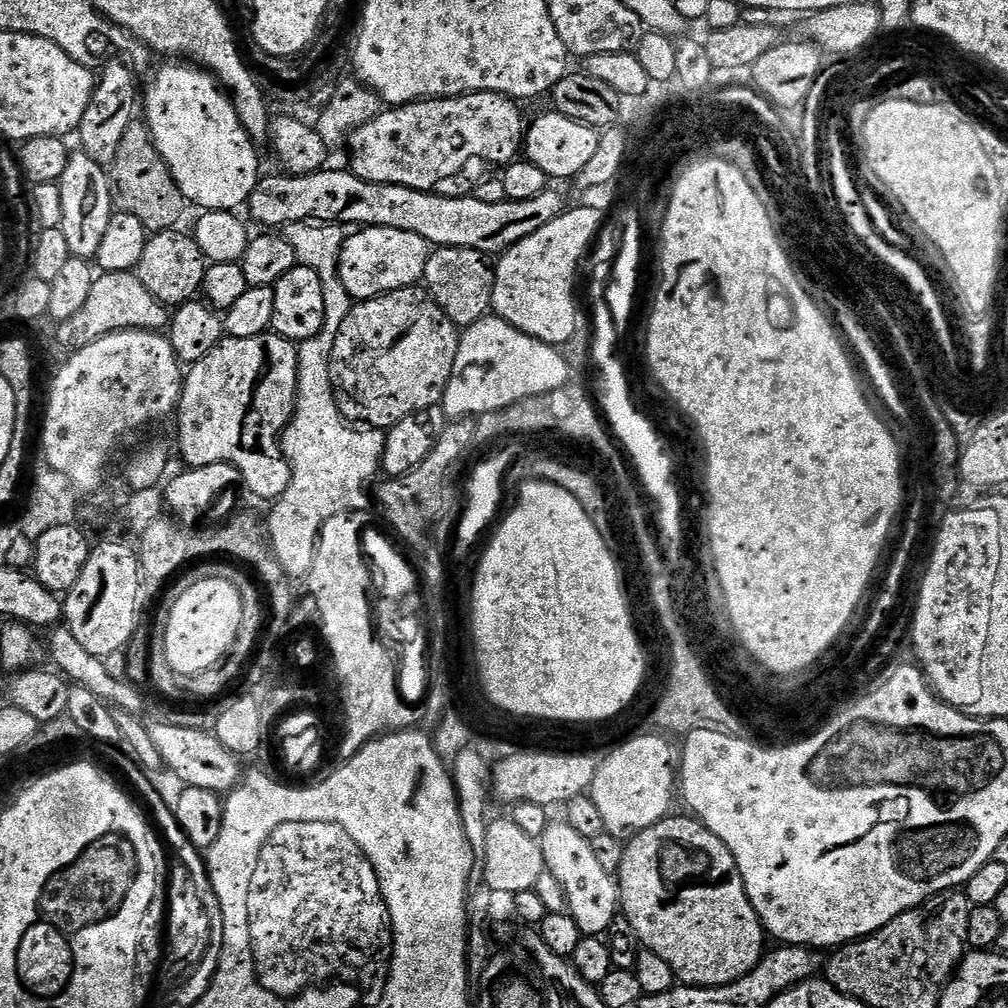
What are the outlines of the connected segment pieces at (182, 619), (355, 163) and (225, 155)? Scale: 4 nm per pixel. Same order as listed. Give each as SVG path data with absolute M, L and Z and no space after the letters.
M218 578L198 582L186 590L169 611L169 618L165 622L166 662L177 677L210 670L210 666L223 660L230 646L234 646L238 626L242 626L242 598L238 598L238 590L234 590L230 582Z
M468 92L464 96L446 96L389 107L348 137L346 152L352 155L350 171L358 178L375 184L397 184L419 192L435 192L440 188L436 193L438 196L448 196L449 186L455 186L456 196L467 196L469 194L464 187L470 184L470 177L456 176L459 172L484 178L489 175L488 168L495 164L507 166L521 155L526 119L520 108L521 105L511 96L497 92Z
M165 64L165 68L157 70L148 93L143 93L142 116L170 174L174 174L174 182L178 182L178 190L182 190L189 205L197 204L204 212L243 209L261 180L262 171L257 145L242 126L232 97L211 72L199 66Z

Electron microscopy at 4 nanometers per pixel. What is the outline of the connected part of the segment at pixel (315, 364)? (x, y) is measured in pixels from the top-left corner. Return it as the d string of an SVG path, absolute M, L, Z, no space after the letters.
M289 224L283 229L282 234L290 246L294 246L294 254L297 261L303 267L314 270L318 278L322 278L322 295L326 301L326 314L322 330L312 340L305 340L296 349L298 354L298 386L296 387L296 409L292 412L292 420L282 433L282 447L284 458L292 467L290 486L271 505L268 512L268 524L266 520L266 536L270 541L272 553L283 566L284 573L289 578L307 577L312 569L316 544L320 540L322 526L334 514L343 512L362 512L370 504L370 485L377 479L382 465L380 459L384 453L385 433L378 428L357 426L351 423L340 413L334 398L334 390L330 382L330 362L334 350L334 338L346 318L350 314L354 303L352 295L342 286L340 277L340 247L344 245L346 236L336 226L305 226L304 224Z

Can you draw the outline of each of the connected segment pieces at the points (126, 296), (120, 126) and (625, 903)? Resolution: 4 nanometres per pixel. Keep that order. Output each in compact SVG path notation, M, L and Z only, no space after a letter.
M106 272L97 275L94 286L90 286L90 294L82 305L82 310L74 314L74 318L59 321L56 340L64 354L82 350L90 342L102 338L111 332L127 332L129 330L164 330L170 323L170 312L165 304L131 272Z
M119 63L103 65L104 73L99 73L96 89L90 98L90 106L86 106L86 114L82 114L82 122L78 129L79 147L90 158L94 158L94 162L105 166L111 166L116 160L118 146L122 146L122 134L126 134L126 130L138 116L136 76L128 69L131 67L127 63Z
M669 814L654 826L637 832L635 836L624 844L624 853L622 854L622 862L618 873L619 911L622 913L623 919L628 921L632 928L632 935L636 937L637 941L647 951L658 954L658 958L664 959L666 966L670 966L670 970L674 970L676 979L681 985L690 988L720 988L723 984L732 984L735 980L741 980L748 972L755 970L766 952L766 947L764 948L766 933L764 927L760 925L760 919L750 902L750 898L746 894L744 883L742 882L742 874L734 862L734 854L730 854L730 850L726 850L722 838L714 835L706 825L700 823L699 820L691 815L683 815L675 816L675 814Z

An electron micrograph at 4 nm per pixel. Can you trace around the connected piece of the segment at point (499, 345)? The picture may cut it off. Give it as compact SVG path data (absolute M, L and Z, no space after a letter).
M489 314L463 329L458 358L444 391L445 417L478 417L487 412L508 408L519 400L530 400L565 387L570 373L564 357L551 344L544 344L517 330L513 324Z

